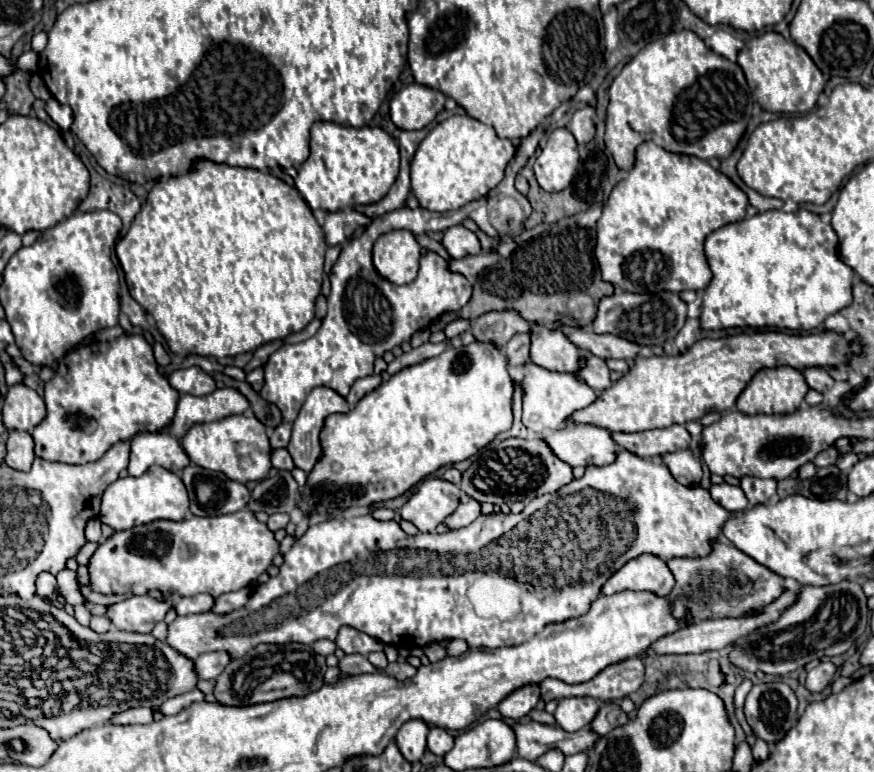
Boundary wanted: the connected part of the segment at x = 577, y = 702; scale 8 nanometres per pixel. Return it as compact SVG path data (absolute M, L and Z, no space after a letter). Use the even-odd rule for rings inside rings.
M564 698L558 702L554 716L562 730L578 732L584 726L590 726L598 710L600 704L596 698Z

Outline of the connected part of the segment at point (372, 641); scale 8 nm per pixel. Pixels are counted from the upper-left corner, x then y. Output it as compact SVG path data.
M340 628L340 634L336 638L336 644L346 652L346 654L364 654L368 656L370 652L382 652L384 644L368 634L362 634L354 628Z

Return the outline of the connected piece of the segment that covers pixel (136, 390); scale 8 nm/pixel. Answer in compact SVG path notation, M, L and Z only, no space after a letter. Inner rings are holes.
M124 334L110 342L86 342L68 352L58 362L52 380L44 384L44 404L46 418L30 432L36 444L34 454L50 462L88 464L102 458L116 442L130 440L140 432L164 432L176 414L178 392L158 374L152 346L144 336Z

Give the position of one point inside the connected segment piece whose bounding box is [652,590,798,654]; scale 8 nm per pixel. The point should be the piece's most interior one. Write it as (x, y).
(716, 634)

